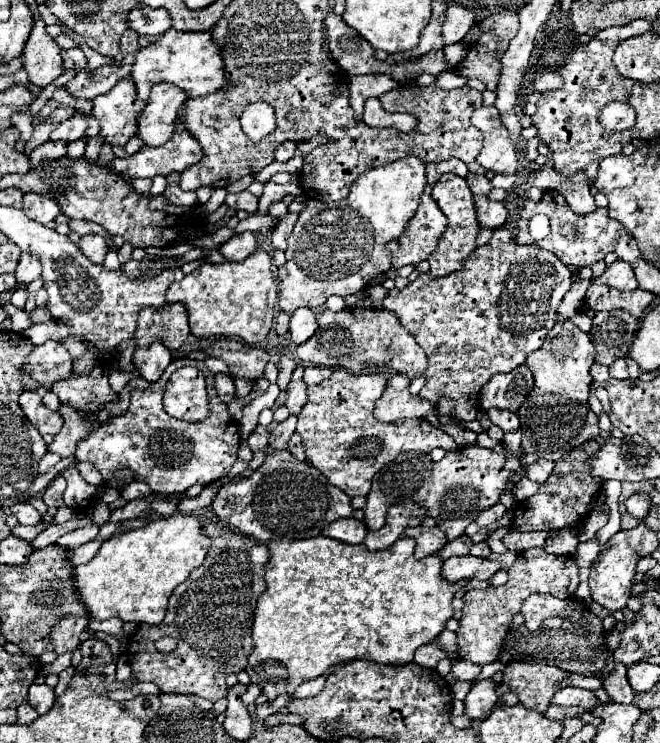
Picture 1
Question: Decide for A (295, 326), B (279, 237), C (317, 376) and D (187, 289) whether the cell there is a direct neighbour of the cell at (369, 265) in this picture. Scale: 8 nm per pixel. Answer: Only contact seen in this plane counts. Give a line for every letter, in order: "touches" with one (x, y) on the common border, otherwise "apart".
A: touches (303, 307)
B: touches (290, 233)
C: apart
D: touches (277, 298)

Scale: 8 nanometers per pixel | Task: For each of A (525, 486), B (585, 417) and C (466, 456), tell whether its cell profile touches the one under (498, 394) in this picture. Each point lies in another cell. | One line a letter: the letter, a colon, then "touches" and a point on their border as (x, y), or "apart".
A: apart
B: touches (530, 389)
C: apart

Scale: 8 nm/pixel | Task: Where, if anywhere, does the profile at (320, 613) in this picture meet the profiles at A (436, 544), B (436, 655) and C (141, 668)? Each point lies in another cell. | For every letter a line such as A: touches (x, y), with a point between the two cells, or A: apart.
A: touches (415, 546)
B: touches (421, 646)
C: touches (256, 606)

